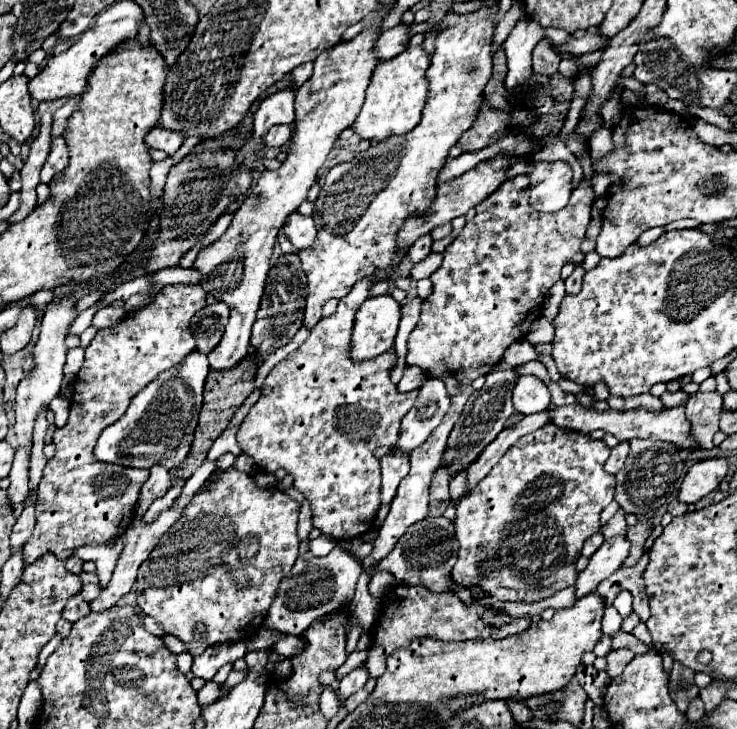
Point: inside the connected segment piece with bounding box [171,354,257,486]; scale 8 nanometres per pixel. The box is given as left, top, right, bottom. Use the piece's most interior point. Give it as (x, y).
(225, 391)

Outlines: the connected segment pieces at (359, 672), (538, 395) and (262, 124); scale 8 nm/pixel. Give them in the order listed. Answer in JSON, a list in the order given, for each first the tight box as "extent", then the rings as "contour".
[{"extent":[341,666,369,698],"contour":[[[357,666],[353,672],[349,672],[341,680],[341,698],[349,698],[353,692],[357,692],[365,682],[369,680],[369,674],[365,674],[363,666]]]},{"extent":[513,376,551,414],"contour":[[[521,376],[513,388],[513,406],[521,414],[537,414],[551,406],[547,384],[537,376]]]},{"extent":[237,88,295,162],"contour":[[[285,88],[285,90],[279,90],[273,96],[265,98],[261,102],[259,110],[255,112],[253,138],[241,150],[237,150],[237,160],[243,162],[247,158],[247,154],[257,150],[263,136],[267,134],[267,130],[271,126],[275,126],[275,124],[293,124],[293,122],[295,122],[295,90]]]}]

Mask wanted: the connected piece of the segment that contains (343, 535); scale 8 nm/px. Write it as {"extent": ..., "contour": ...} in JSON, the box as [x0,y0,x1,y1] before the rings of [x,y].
{"extent":[237,280,417,540],"contour":[[[361,280],[353,286],[353,290],[339,300],[335,314],[329,318],[321,318],[313,328],[305,344],[289,354],[283,362],[279,362],[263,384],[263,394],[257,404],[245,416],[241,430],[237,434],[237,442],[245,454],[249,454],[257,468],[273,474],[279,468],[285,468],[295,478],[295,488],[303,492],[313,510],[313,526],[333,540],[351,540],[369,532],[375,520],[375,512],[379,508],[379,492],[381,492],[381,472],[379,460],[375,458],[375,448],[387,446],[393,448],[399,438],[401,418],[411,410],[417,392],[399,394],[397,386],[389,378],[389,368],[395,366],[397,354],[395,350],[387,350],[369,362],[351,362],[349,346],[351,346],[351,330],[353,320],[359,306],[367,300],[367,292],[371,290],[373,280]]]}

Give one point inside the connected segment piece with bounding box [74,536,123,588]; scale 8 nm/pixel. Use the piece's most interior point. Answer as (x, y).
(105, 556)

